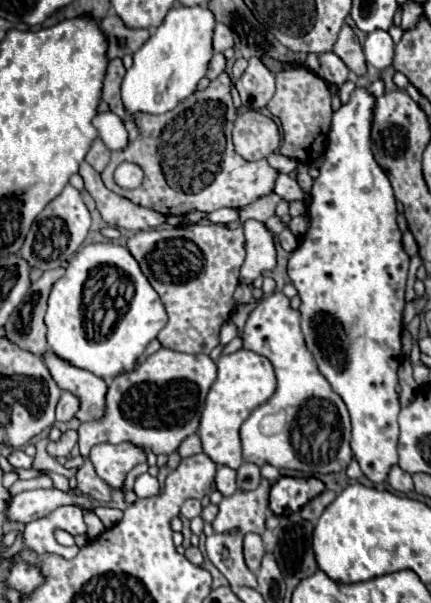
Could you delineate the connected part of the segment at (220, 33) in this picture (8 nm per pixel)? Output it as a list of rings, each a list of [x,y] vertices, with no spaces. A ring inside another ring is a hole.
[[[218,22],[214,28],[214,50],[224,52],[226,48],[232,48],[232,32],[228,26]]]

